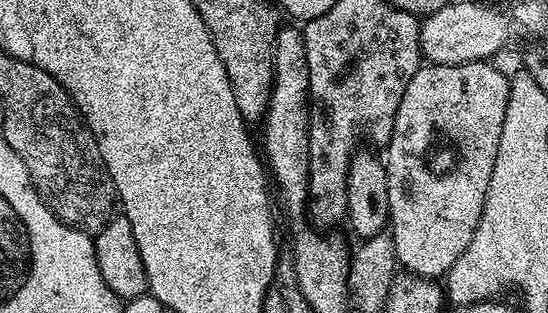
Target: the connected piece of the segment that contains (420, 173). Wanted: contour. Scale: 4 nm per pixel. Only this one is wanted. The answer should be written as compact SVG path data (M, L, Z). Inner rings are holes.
M490 61L423 65L412 81L408 81L404 97L400 97L390 141L384 147L384 162L390 206L388 231L394 237L398 262L409 274L433 280L445 276L464 249L468 249L476 225L480 225L488 181L492 181L492 165L496 165L496 153L500 149L500 133L504 133L504 113L510 92L507 72L494 65Z

